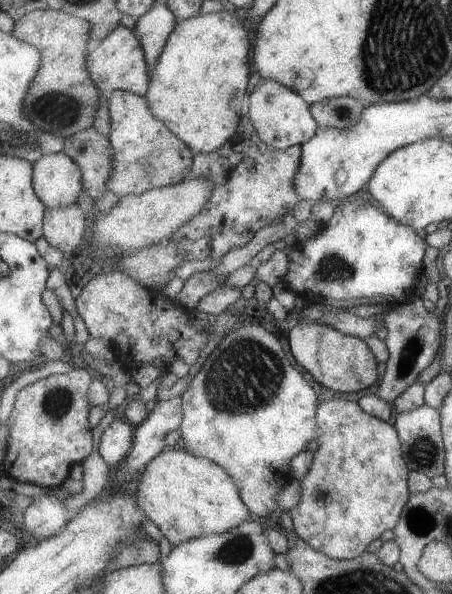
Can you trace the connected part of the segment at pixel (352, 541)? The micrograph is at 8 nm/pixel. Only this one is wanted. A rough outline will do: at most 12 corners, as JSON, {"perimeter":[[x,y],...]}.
{"perimeter":[[317,410],[289,527],[333,559],[395,529],[411,497],[394,424]]}

